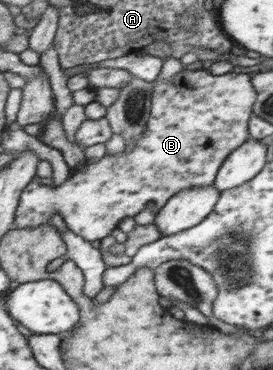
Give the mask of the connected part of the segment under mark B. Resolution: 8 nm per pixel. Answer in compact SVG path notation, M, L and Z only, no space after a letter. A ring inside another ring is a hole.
M182 69L177 76L172 77L170 83L157 84L155 91L152 93L151 107L149 116L147 117L146 127L144 128L143 135L137 140L136 145L128 151L128 153L119 155L108 155L105 153L94 164L87 164L81 166L77 172L70 173L66 180L60 185L51 188L49 185L43 185L39 182L39 177L36 177L36 181L31 181L31 184L26 185L24 189L24 197L20 197L20 213L16 213L16 229L27 229L39 227L42 224L47 224L50 216L57 213L64 223L66 228L74 235L84 239L86 242L92 242L94 240L101 240L110 234L110 231L117 227L118 221L123 217L134 217L144 210L150 210L153 214L159 212L161 208L166 204L168 199L176 196L176 193L183 192L184 189L206 187L211 185L215 181L215 177L221 167L223 161L228 155L239 145L242 145L246 140L250 139L249 124L251 116L254 114L254 103L257 97L255 88L251 85L250 74L239 73L225 73L224 75L210 75L206 70L187 70Z

